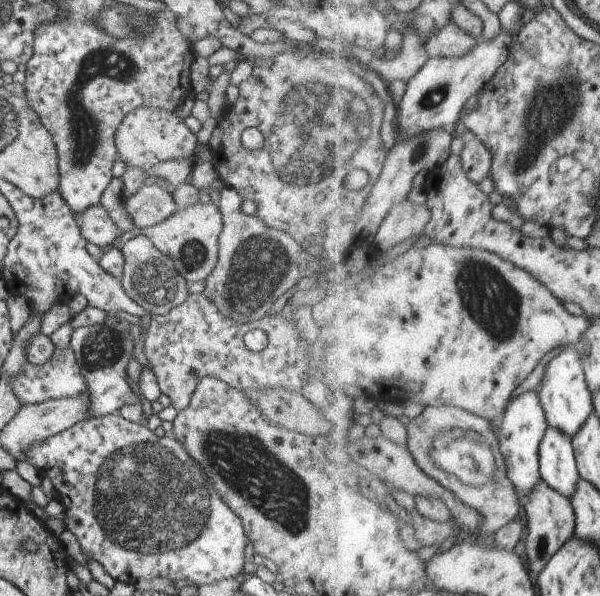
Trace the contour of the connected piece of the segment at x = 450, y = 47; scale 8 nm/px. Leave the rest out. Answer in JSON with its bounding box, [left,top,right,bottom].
[424,20,477,57]

